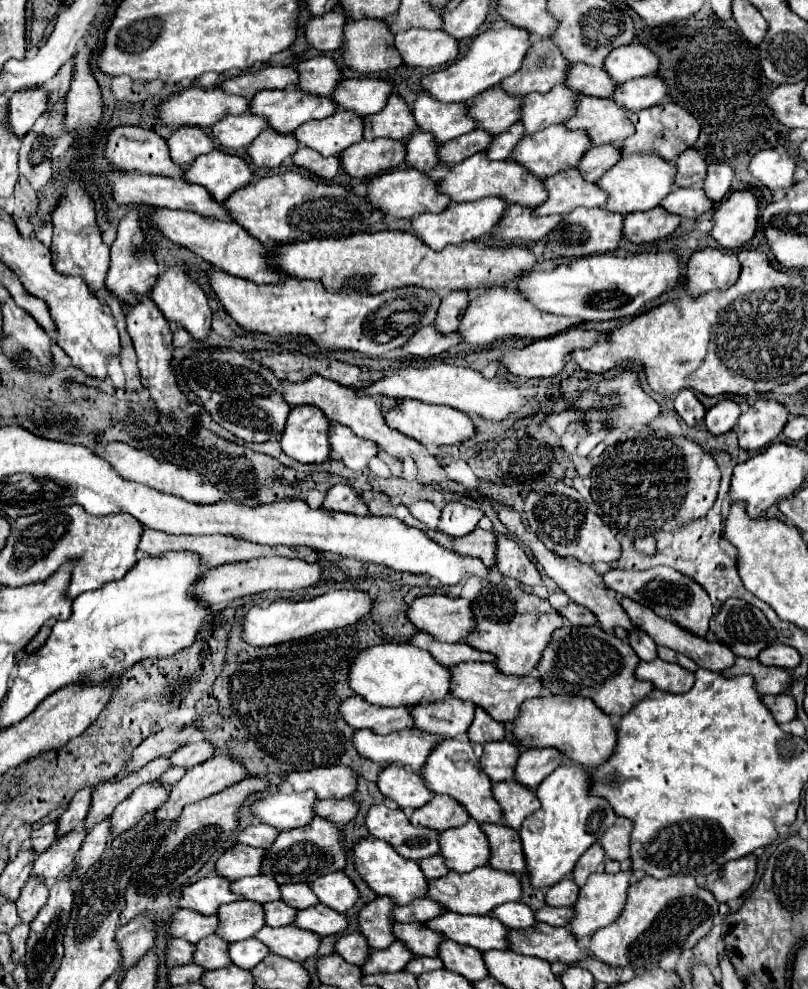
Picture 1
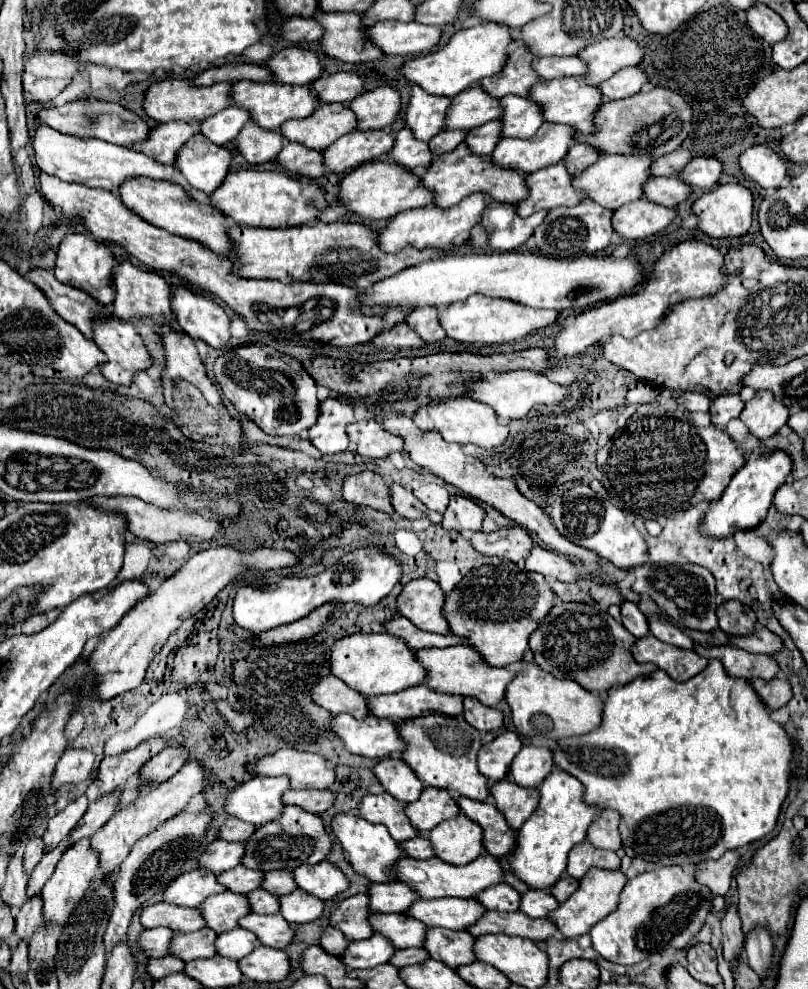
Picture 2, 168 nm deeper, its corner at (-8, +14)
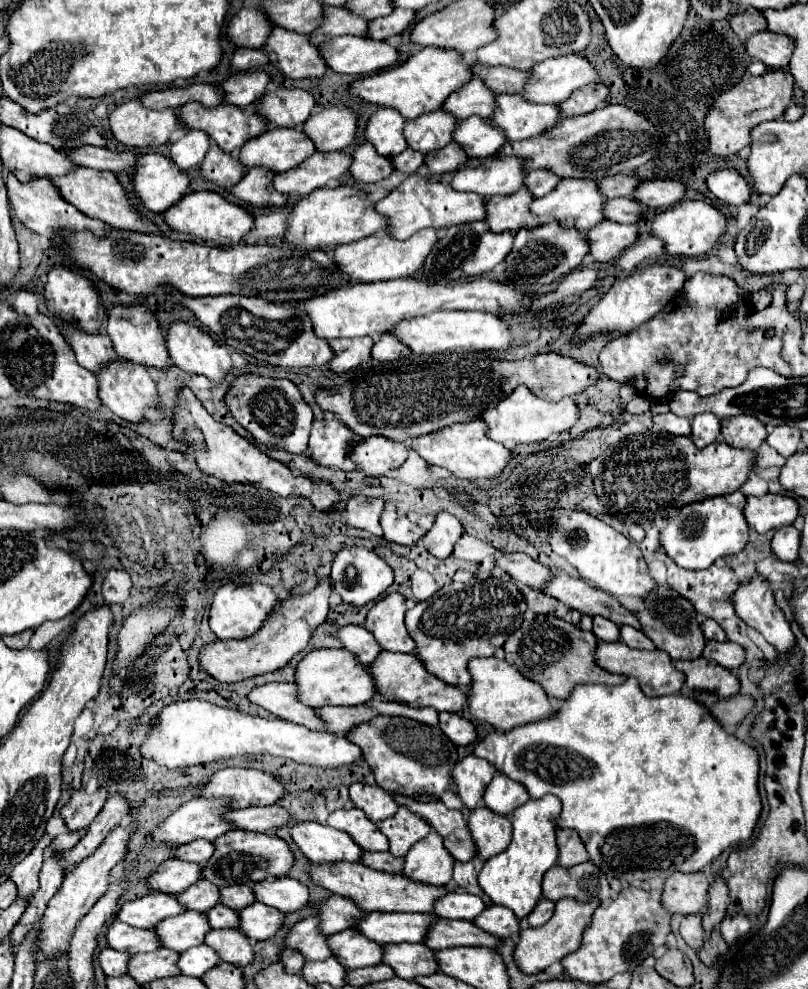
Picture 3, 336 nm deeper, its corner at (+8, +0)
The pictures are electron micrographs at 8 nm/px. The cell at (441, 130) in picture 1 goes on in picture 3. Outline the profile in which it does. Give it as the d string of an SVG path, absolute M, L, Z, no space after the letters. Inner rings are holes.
M380 108L366 126L366 140L376 146L376 152L386 158L396 158L408 148L404 138L406 118L396 108Z

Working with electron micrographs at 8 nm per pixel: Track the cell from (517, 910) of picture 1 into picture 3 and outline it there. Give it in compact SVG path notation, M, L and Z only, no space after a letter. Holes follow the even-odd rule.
M448 892L442 900L438 900L438 904L434 906L434 914L442 916L442 918L458 918L458 920L474 920L476 916L480 916L480 912L484 912L486 904L482 902L482 898L468 894L468 892Z

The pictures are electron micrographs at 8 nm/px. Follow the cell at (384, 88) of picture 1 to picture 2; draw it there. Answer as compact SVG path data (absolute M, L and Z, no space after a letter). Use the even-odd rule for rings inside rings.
M338 72L332 76L320 76L316 82L310 84L312 92L320 102L350 102L354 100L360 92L364 92L364 82L358 74L354 72Z

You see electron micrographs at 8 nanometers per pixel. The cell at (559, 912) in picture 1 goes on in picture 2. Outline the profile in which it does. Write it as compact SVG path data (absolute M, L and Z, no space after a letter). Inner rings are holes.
M528 890L520 896L520 912L530 918L546 918L556 908L558 902L546 890Z

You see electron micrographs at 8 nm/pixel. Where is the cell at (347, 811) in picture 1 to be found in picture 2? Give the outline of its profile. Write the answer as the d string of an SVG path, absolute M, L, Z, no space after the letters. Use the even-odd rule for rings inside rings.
M286 790L284 802L292 806L300 806L312 814L322 814L330 806L334 806L334 794L328 790Z

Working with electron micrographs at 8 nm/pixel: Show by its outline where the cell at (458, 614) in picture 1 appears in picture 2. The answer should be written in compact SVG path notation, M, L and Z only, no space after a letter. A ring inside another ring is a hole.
M428 578L410 580L398 596L398 614L424 632L446 634L448 622L442 616L444 592Z

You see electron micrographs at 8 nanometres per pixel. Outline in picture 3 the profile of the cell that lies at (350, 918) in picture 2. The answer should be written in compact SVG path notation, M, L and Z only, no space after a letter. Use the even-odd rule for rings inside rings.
M310 916L300 920L292 932L286 938L288 948L296 948L304 952L304 958L308 960L326 960L332 956L332 950L328 946L328 936L324 936L318 928L320 918Z

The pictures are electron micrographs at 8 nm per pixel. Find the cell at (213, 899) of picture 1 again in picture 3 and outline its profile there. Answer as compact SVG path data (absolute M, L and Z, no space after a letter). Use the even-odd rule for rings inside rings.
M152 892L144 898L130 900L122 906L118 920L136 926L136 928L154 928L168 916L178 916L186 908L178 902L176 896L164 892Z

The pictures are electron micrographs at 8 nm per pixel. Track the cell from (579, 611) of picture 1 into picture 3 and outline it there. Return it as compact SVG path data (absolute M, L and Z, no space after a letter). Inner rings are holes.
M526 588L526 590L522 590L522 594L524 594L526 602L528 602L528 608L532 612L536 612L536 614L554 614L558 618L564 618L570 612L570 608L564 606L560 600L554 600L552 596L546 596L540 590Z

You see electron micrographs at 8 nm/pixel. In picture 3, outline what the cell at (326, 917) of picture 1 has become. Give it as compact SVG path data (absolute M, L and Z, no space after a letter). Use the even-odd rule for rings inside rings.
M262 902L240 910L240 930L252 940L268 940L284 926L286 914Z

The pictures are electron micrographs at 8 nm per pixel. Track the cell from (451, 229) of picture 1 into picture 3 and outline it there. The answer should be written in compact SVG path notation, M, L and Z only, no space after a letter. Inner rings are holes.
M424 228L410 236L408 240L396 240L388 232L378 232L368 238L342 244L334 250L334 260L342 268L344 274L350 276L352 282L378 282L378 280L392 280L392 278L404 278L418 272L426 260L426 256L432 252L432 246L438 242L440 230L438 228Z

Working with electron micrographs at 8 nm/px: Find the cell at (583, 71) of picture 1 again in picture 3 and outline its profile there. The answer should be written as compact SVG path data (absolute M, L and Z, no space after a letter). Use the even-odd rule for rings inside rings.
M474 66L472 72L474 76L480 76L498 94L520 94L530 78L530 74L524 70L512 70L504 66L490 66L486 70Z

